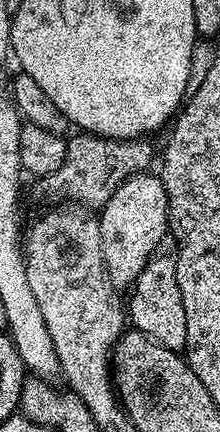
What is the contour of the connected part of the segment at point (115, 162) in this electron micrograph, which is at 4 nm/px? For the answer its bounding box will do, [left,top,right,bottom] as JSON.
[45,134,157,210]

